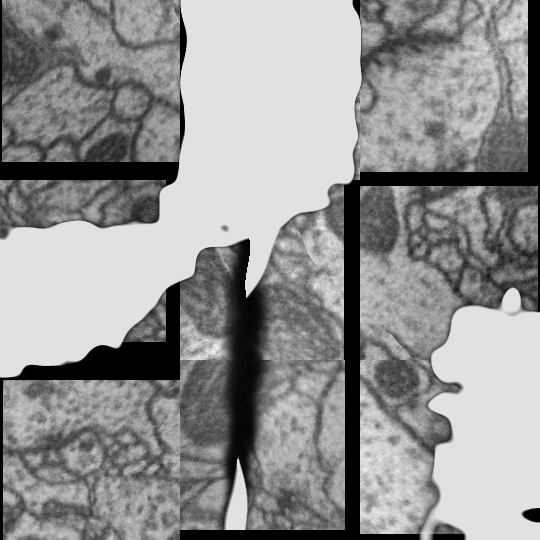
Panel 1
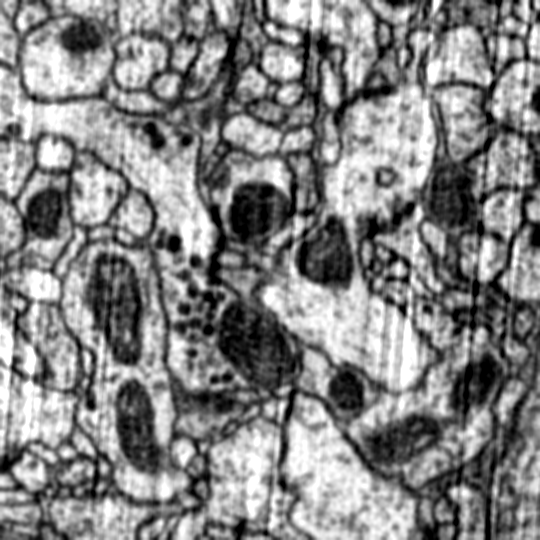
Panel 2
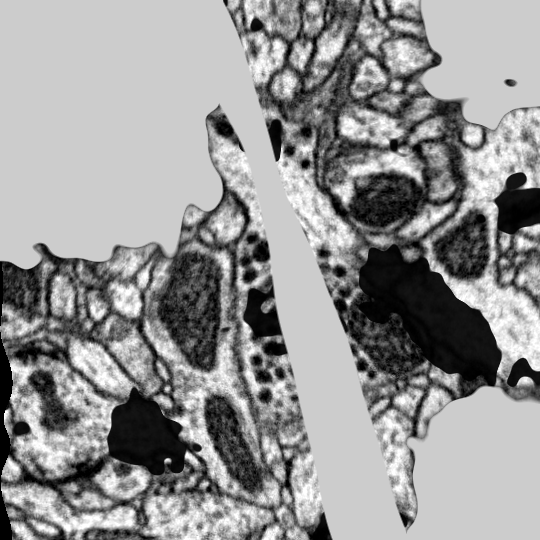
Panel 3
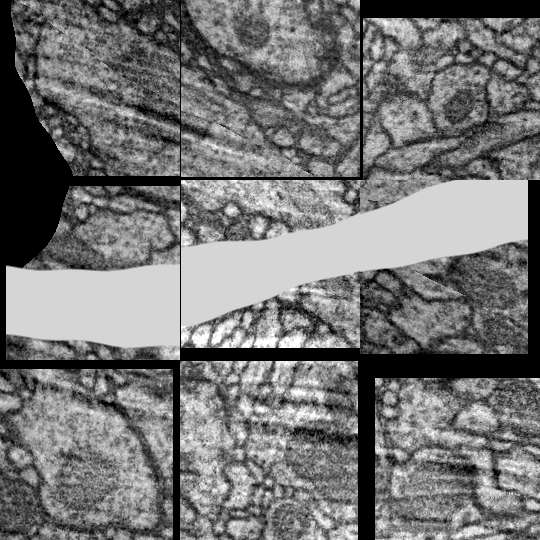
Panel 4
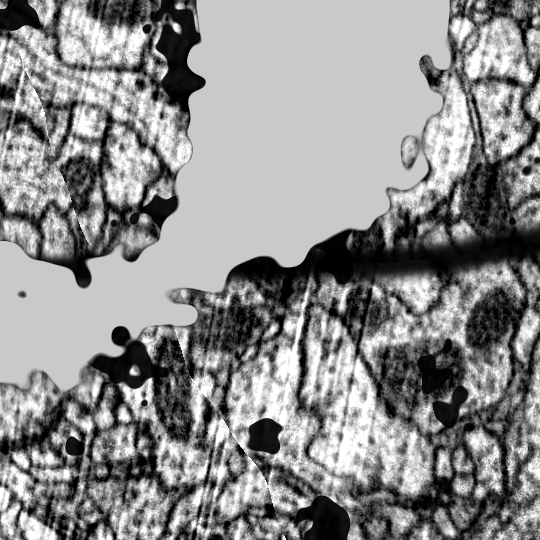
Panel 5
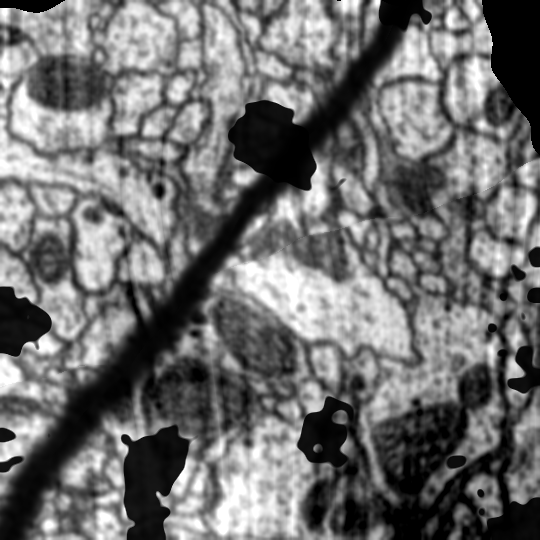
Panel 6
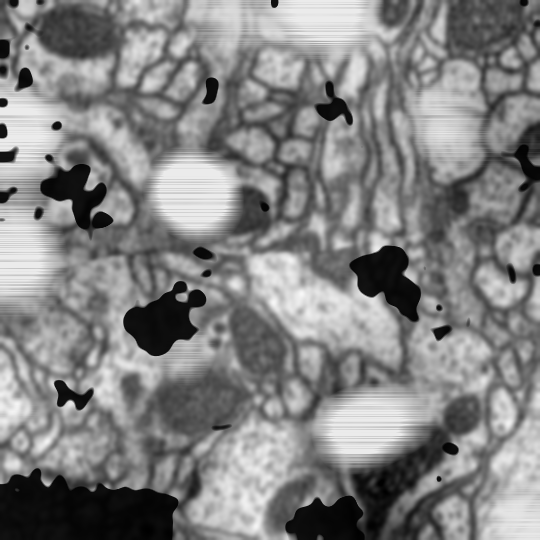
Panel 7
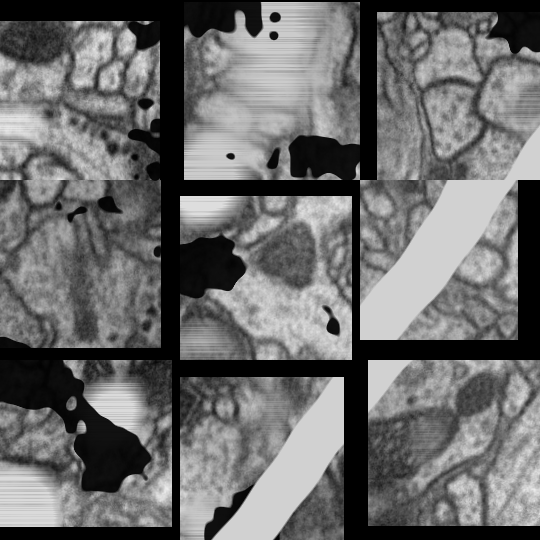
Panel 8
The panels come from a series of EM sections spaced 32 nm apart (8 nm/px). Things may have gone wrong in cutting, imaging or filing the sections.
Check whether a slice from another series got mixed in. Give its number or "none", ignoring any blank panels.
4

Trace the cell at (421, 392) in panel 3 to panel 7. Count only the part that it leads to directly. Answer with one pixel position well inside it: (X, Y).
(274, 409)

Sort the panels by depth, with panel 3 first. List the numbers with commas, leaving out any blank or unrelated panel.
3, 1, 2, 5, 8, 6, 7

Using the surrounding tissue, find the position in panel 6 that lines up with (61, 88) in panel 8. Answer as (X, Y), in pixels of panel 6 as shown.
(101, 133)

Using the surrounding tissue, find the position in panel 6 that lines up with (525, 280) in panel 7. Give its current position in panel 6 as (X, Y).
(522, 248)

